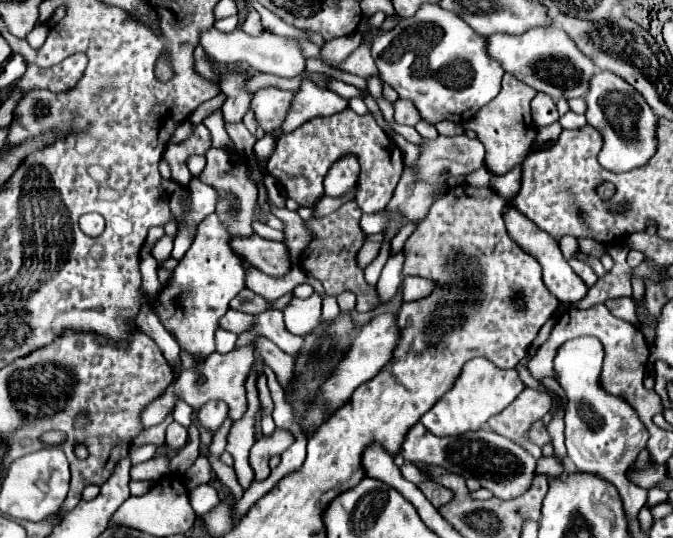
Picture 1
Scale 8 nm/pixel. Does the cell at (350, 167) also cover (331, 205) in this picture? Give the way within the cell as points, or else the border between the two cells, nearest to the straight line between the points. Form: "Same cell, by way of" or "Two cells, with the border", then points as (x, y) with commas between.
Two cells, with the border (325, 195), (327, 197), (331, 197), (331, 199), (343, 199), (345, 195), (349, 193), (349, 191), (353, 191), (353, 189), (357, 187)

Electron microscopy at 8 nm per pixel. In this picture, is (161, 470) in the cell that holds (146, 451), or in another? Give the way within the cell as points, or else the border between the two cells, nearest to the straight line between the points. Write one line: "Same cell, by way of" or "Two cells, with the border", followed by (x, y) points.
Two cells, with the border (131, 465), (146, 462), (146, 460), (150, 460), (150, 458), (153, 458), (159, 452)

